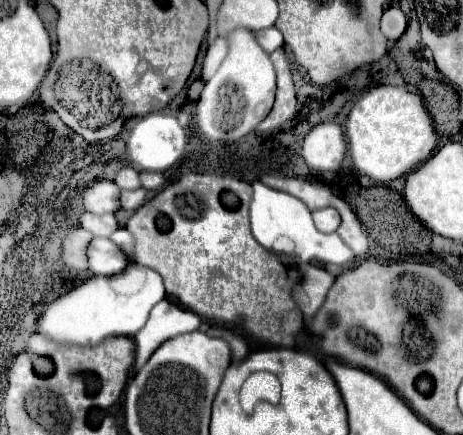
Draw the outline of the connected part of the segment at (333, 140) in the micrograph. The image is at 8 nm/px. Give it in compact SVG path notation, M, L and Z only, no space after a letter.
M337 123L315 125L303 141L303 159L315 171L339 171L347 153L345 133Z

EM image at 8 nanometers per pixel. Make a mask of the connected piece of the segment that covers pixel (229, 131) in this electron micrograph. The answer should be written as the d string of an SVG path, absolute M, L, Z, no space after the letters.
M235 29L225 35L229 53L217 73L205 83L197 101L195 121L211 141L237 141L251 133L273 107L275 101L275 69L269 55L257 45L253 31Z

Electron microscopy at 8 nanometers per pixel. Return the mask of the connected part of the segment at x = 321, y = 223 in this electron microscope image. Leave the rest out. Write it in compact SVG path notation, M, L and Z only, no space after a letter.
M317 209L313 211L313 221L321 233L333 233L339 227L341 217L335 209Z

